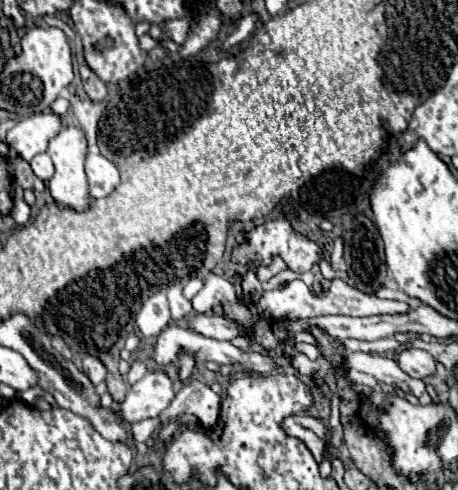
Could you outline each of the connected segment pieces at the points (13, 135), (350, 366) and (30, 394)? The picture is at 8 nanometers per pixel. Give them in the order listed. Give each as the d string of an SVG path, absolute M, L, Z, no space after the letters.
M54 113L32 115L28 119L18 121L6 135L6 143L24 159L30 161L34 155L44 153L48 141L58 135L62 129L60 119Z
M346 353L342 369L348 381L356 387L376 387L380 383L398 385L402 391L410 391L414 397L420 397L426 391L424 381L406 375L394 359L378 353Z
M38 385L31 387L30 389L21 392L19 394L19 398L24 401L24 403L26 404L31 404L33 400L37 399L37 398L42 398L45 401L47 401L48 403L50 403L52 405L52 407L56 406L56 401L54 399L54 397L52 397L52 395L50 395L50 393L46 393L46 391L44 391L42 388L38 387Z

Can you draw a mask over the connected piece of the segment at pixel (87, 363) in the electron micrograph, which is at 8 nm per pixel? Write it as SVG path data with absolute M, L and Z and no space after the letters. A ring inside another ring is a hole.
M86 355L86 357L82 357L82 363L84 363L84 373L90 377L90 381L94 383L94 385L98 385L100 381L104 381L106 379L106 373L108 373L108 369L106 369L106 365L98 359L98 357L94 357L94 355Z

